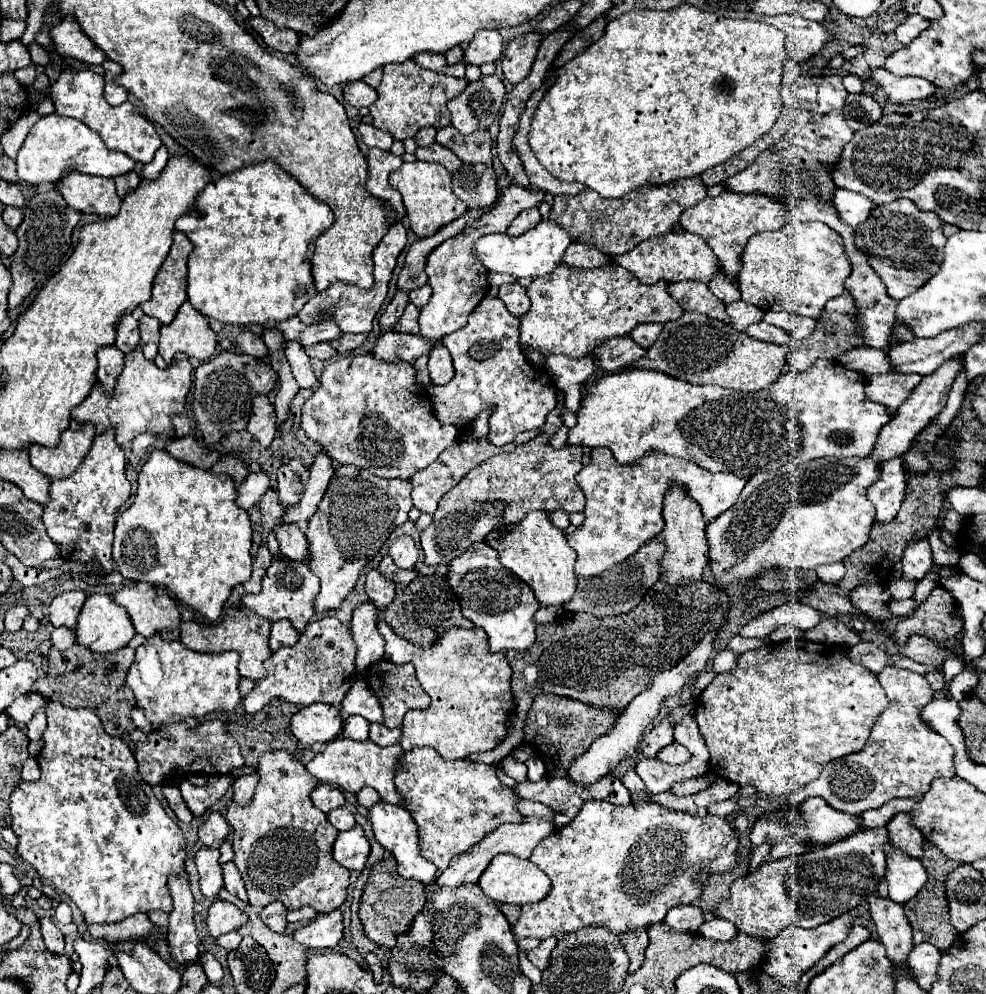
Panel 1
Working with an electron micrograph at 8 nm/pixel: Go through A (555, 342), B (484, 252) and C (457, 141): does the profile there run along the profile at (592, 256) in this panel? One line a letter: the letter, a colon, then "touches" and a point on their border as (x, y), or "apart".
A: touches (584, 268)
B: touches (564, 251)
C: apart

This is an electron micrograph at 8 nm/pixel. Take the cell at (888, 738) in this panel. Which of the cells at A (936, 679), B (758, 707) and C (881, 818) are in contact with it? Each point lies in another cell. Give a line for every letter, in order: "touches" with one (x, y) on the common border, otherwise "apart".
A: touches (928, 684)
B: touches (855, 751)
C: touches (888, 801)

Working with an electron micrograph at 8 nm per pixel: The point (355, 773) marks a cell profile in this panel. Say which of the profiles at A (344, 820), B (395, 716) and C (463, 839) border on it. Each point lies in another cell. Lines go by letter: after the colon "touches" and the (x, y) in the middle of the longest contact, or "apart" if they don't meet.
A: apart
B: apart
C: touches (394, 782)

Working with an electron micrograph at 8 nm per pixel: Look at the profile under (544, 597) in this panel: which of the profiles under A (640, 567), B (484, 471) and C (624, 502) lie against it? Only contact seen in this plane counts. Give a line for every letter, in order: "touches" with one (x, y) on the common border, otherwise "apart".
A: touches (573, 593)
B: touches (515, 523)
C: touches (575, 557)

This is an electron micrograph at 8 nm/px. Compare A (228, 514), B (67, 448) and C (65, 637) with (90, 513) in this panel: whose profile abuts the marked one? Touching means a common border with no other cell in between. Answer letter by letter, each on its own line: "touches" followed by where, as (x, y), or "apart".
A: touches (113, 538)
B: touches (80, 463)
C: apart

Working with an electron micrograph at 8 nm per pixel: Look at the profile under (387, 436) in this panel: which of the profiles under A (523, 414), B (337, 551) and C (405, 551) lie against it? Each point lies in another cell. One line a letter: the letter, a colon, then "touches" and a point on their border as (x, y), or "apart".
A: touches (435, 415)
B: touches (371, 471)
C: apart

